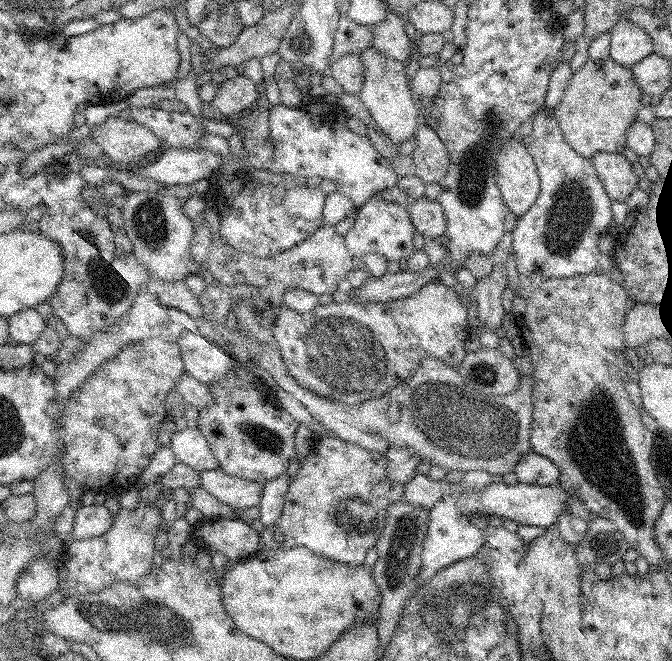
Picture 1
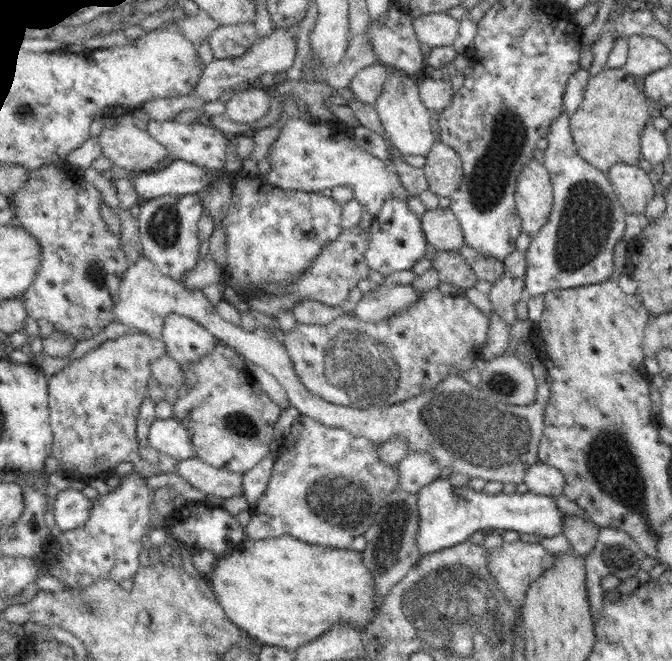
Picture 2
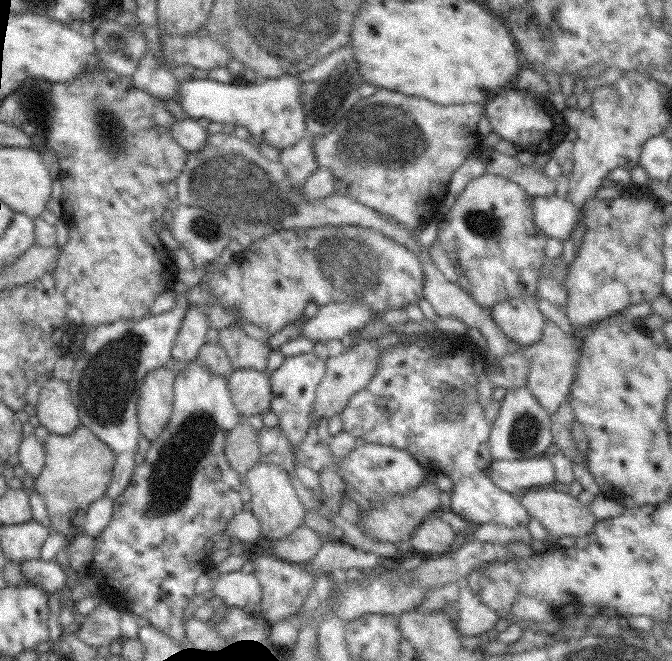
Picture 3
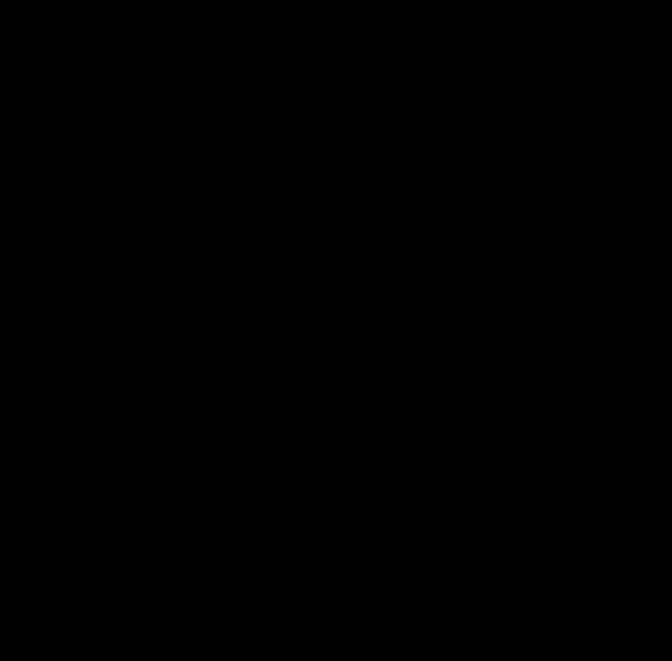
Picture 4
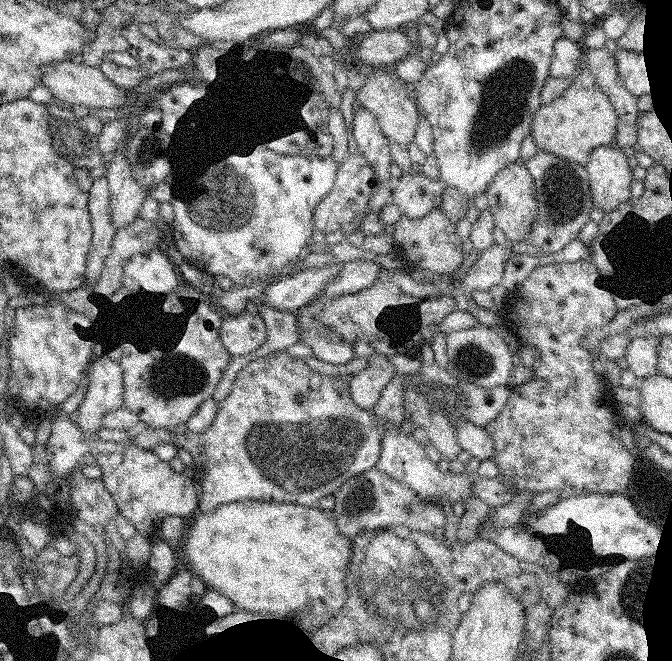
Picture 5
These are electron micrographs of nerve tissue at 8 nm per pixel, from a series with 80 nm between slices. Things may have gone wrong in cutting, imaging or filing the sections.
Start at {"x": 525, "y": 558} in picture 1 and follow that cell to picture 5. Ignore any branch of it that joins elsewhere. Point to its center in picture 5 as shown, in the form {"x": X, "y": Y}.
{"x": 485, "y": 645}

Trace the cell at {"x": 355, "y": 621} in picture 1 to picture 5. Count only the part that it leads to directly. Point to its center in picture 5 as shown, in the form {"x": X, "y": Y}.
{"x": 288, "y": 562}

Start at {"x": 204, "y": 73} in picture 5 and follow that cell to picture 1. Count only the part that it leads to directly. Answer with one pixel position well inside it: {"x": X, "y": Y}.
{"x": 232, "y": 96}

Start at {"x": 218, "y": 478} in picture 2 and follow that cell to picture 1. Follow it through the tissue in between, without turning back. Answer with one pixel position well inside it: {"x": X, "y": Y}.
{"x": 237, "y": 493}

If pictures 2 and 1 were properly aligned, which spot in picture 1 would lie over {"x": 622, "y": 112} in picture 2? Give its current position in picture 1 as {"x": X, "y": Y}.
{"x": 607, "y": 100}

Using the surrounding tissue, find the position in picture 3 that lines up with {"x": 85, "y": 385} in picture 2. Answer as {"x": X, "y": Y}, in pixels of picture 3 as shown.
{"x": 624, "y": 279}

